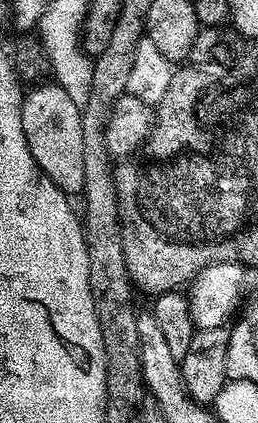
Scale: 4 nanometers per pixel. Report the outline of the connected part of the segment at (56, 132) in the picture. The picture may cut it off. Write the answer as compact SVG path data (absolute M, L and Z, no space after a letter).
M55 81L33 85L24 95L22 108L22 132L30 148L30 156L50 181L69 196L84 193L86 168L82 168L82 116L81 106L74 104L70 96Z

